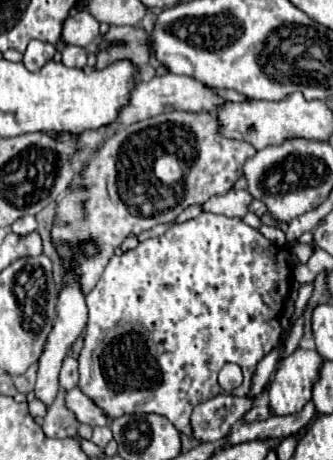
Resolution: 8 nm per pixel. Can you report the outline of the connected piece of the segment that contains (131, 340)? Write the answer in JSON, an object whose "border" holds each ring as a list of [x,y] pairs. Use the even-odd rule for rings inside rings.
{"border":[[[201,212],[197,218],[191,218],[187,222],[171,226],[165,234],[153,236],[147,240],[141,240],[137,248],[123,252],[121,256],[113,256],[109,264],[105,266],[103,276],[99,278],[97,286],[87,294],[87,308],[89,308],[89,320],[85,328],[85,344],[79,354],[79,388],[101,408],[105,408],[105,414],[111,418],[119,418],[125,414],[159,414],[165,416],[181,434],[193,438],[191,430],[191,412],[197,404],[203,404],[219,394],[225,394],[225,390],[217,384],[217,374],[223,368],[223,364],[233,362],[241,366],[243,370],[243,384],[237,390],[231,390],[233,396],[247,396],[253,386],[253,376],[257,370],[257,364],[263,356],[267,356],[279,342],[281,336],[281,324],[279,318],[283,316],[289,292],[291,292],[293,280],[293,264],[287,262],[287,250],[279,248],[271,240],[267,240],[259,230],[247,226],[243,218],[227,218],[211,212]],[[285,254],[285,268],[279,266],[281,256]]]}

